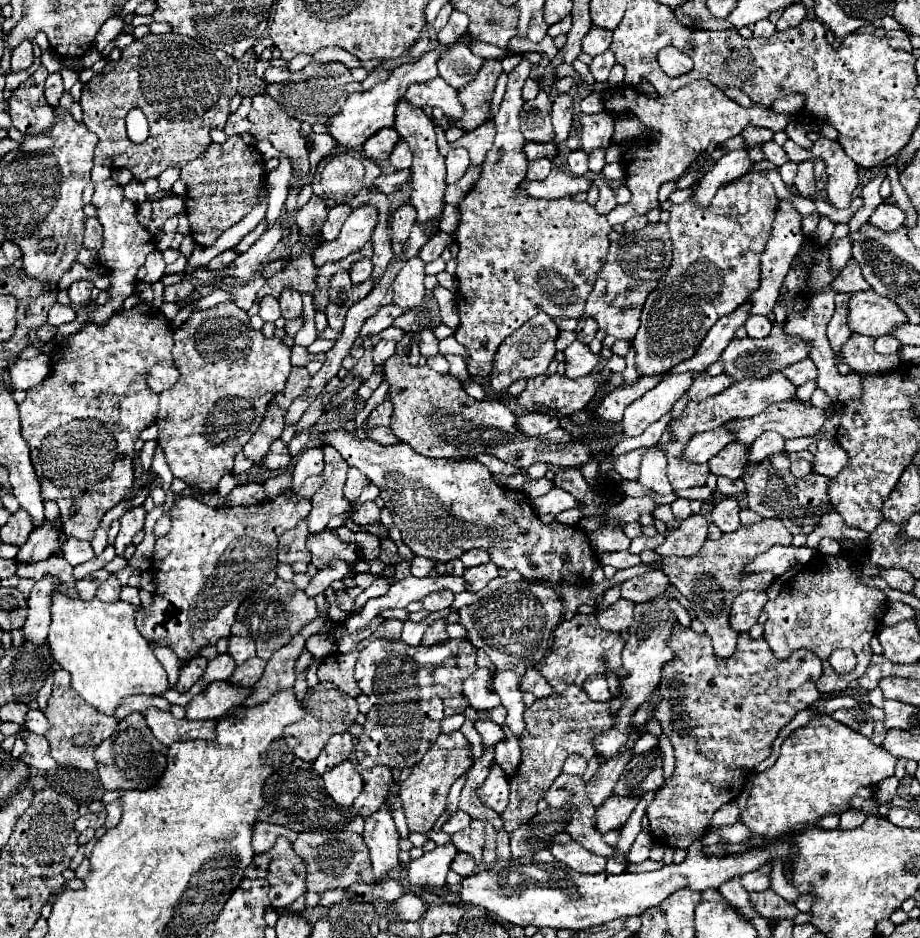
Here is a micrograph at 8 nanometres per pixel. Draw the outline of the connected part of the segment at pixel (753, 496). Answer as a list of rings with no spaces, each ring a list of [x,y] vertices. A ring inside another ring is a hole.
[[[781,451],[773,457],[775,461],[771,463],[771,455],[759,463],[759,467],[753,473],[745,473],[743,481],[747,485],[747,501],[749,501],[749,509],[759,513],[761,517],[779,517],[785,527],[797,535],[809,535],[817,521],[823,517],[823,513],[827,511],[827,507],[831,507],[829,503],[829,495],[827,495],[827,483],[829,479],[823,475],[807,475],[805,479],[797,479],[789,473],[789,459],[787,453]]]

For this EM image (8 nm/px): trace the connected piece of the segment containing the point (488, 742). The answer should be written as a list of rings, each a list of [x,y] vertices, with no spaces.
[[[475,721],[475,727],[477,731],[481,733],[483,737],[483,747],[493,747],[497,743],[497,739],[501,739],[501,725],[493,723],[493,721]]]

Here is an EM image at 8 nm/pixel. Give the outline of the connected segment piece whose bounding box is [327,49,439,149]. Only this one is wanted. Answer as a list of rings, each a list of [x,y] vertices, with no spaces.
[[[437,49],[425,53],[423,57],[419,57],[419,61],[413,63],[405,63],[401,67],[395,67],[389,73],[389,79],[383,83],[377,83],[373,89],[369,91],[361,91],[361,93],[351,93],[343,105],[343,109],[339,113],[335,113],[329,121],[327,121],[327,135],[333,137],[333,141],[341,147],[349,147],[349,149],[357,149],[361,147],[371,135],[375,135],[377,131],[391,127],[395,121],[395,107],[397,107],[397,99],[405,95],[407,87],[411,83],[425,83],[431,81],[433,77],[437,77]]]

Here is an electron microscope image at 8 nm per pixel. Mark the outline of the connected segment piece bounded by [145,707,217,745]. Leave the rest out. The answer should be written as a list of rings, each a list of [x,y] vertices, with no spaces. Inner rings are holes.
[[[149,707],[145,711],[145,721],[153,735],[163,743],[171,745],[175,741],[191,741],[202,739],[215,740],[215,723],[217,721],[189,721],[189,719],[175,719],[169,711],[161,711],[155,707]]]

